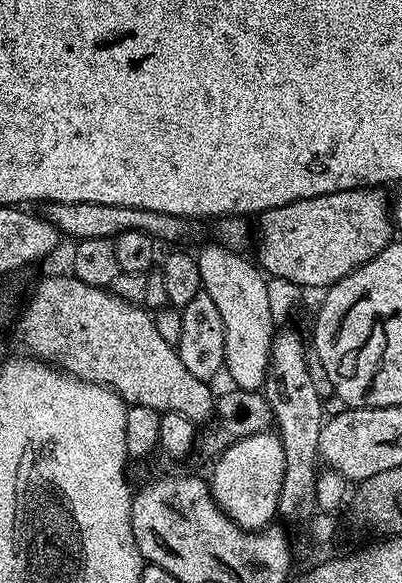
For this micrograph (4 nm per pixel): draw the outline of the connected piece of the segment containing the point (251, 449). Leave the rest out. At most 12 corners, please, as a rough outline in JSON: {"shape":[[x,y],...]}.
{"shape":[[276,434],[216,456],[213,499],[245,531],[278,518],[285,458]]}

